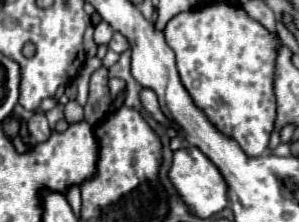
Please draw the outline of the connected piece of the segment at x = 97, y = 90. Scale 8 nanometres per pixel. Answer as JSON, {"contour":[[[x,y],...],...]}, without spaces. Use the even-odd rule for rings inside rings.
{"contour":[[[98,68],[90,78],[90,96],[84,106],[84,120],[92,126],[100,124],[110,112],[110,92],[108,92],[108,68]]]}

